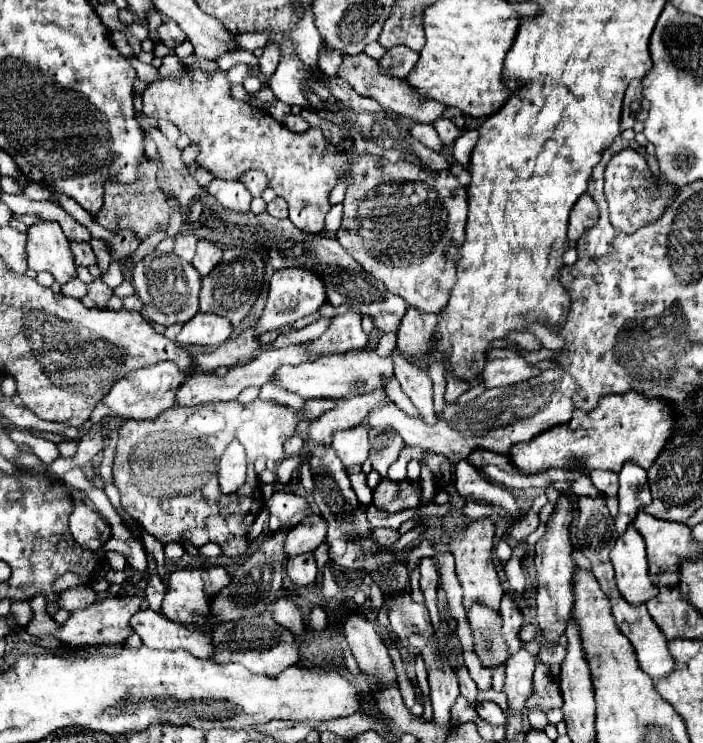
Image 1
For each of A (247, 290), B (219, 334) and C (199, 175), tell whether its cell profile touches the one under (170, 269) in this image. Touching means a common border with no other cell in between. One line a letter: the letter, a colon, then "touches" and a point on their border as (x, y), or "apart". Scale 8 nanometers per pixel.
A: touches (198, 295)
B: touches (190, 319)
C: apart

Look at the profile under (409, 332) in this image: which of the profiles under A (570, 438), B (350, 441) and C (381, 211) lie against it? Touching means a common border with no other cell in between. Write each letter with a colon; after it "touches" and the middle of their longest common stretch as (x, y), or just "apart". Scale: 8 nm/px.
A: apart
B: apart
C: touches (421, 310)

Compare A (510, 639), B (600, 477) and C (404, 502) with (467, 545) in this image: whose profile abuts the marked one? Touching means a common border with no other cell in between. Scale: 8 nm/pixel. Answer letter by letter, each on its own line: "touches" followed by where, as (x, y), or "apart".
A: touches (500, 602)
B: apart
C: apart

